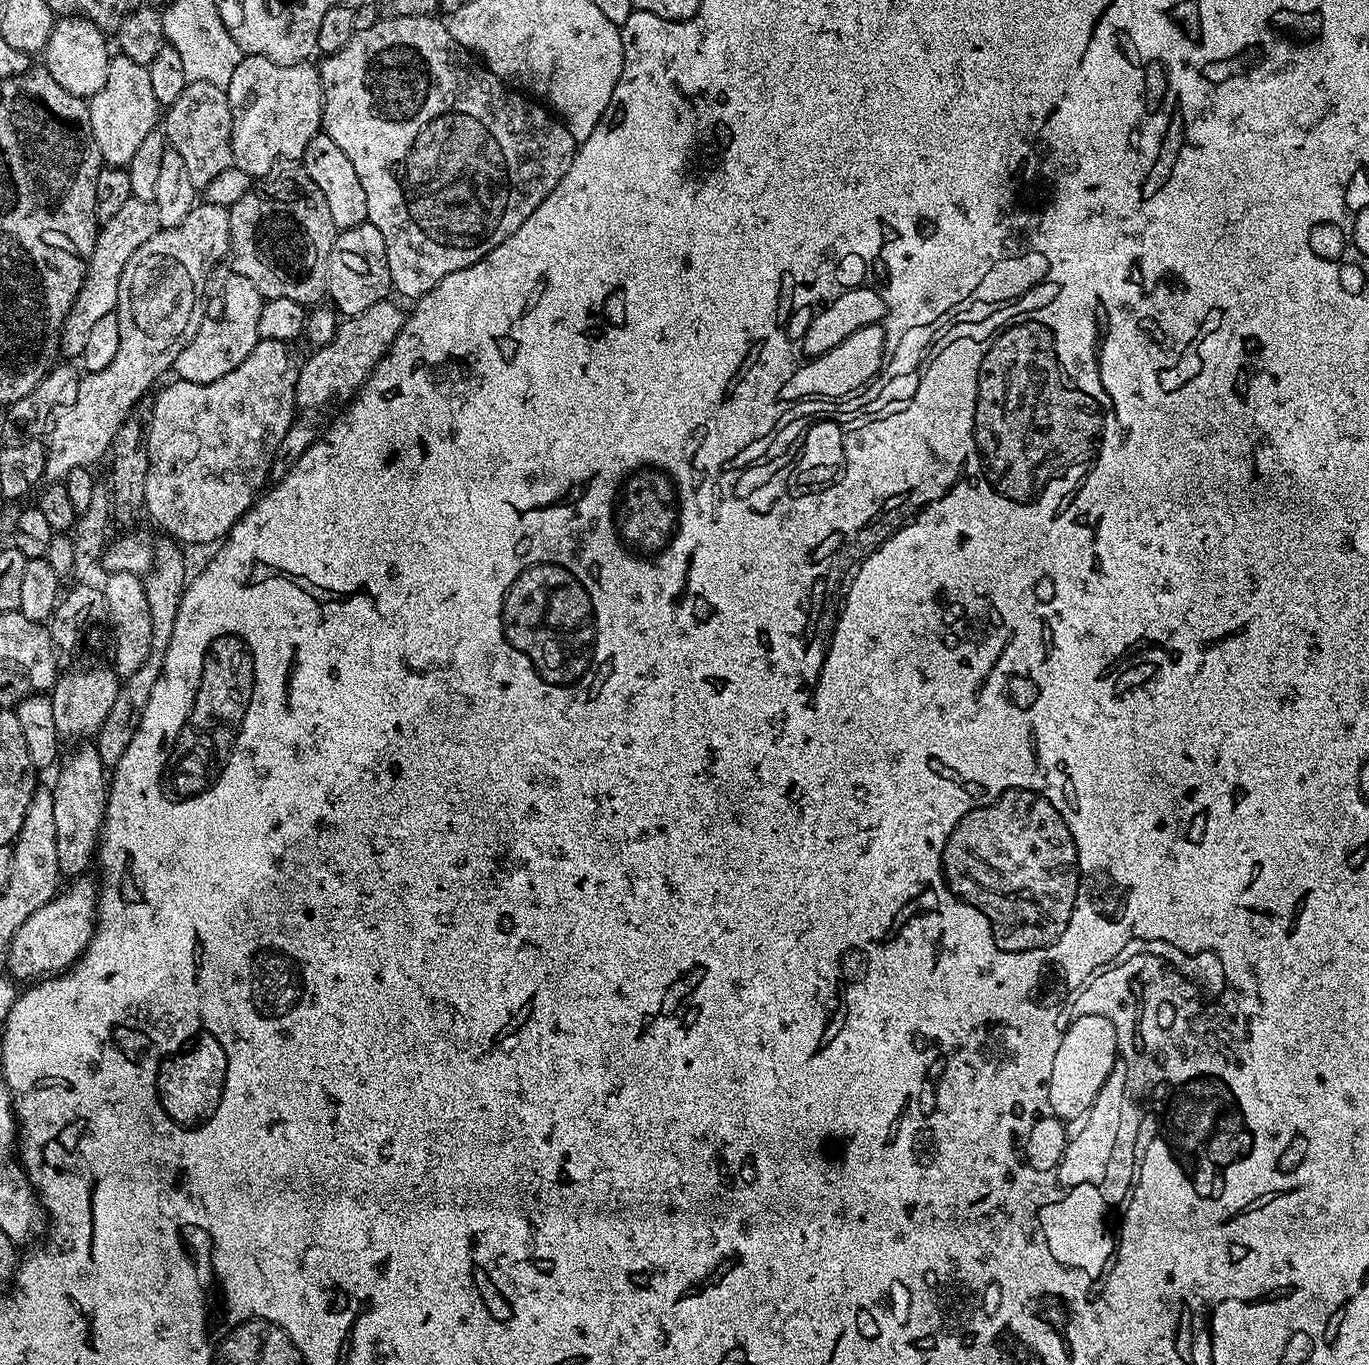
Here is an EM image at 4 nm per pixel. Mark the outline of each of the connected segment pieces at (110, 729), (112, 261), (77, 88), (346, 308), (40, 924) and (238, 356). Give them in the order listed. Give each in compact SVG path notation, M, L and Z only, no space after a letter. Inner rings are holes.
M164 538L161 544L157 543L154 548L152 557L152 569L143 577L144 589L146 590L146 602L150 605L150 626L152 627L152 637L150 638L150 654L146 654L146 662L142 662L142 666L138 666L138 670L134 670L134 674L123 677L118 690L118 698L114 698L114 706L110 706L110 714L106 714L106 722L102 722L102 726L97 730L94 743L98 754L102 758L105 769L115 769L116 764L122 758L122 754L126 754L126 746L130 746L130 738L134 738L134 734L138 730L138 722L142 718L142 710L146 710L146 702L150 702L150 690L154 690L154 682L158 682L161 670L164 669L164 659L166 658L166 650L170 646L170 638L174 634L174 618L178 614L178 606L180 605L180 595L183 594L186 581L189 579L190 571L184 565L185 549L181 547L175 539Z
M130 199L124 203L122 210L118 210L118 214L114 214L114 218L99 225L92 257L88 260L88 273L84 275L84 285L60 330L61 353L79 358L82 350L86 350L86 338L98 318L116 310L118 282L122 282L122 270L126 270L126 262L130 262L134 250L138 250L142 242L154 238L160 229L158 206L150 200Z
M65 16L53 23L42 59L58 86L62 86L62 90L70 90L70 94L75 96L91 98L102 90L102 86L106 86L110 51L108 52L104 36L105 33L97 24L92 24L83 16Z
M365 222L337 231L336 241L330 250L326 293L327 299L333 300L331 303L335 311L344 318L357 316L370 310L370 306L389 299L392 291L390 266L386 262L386 242L382 242L378 226Z
M76 878L69 884L72 884L69 888L61 887L54 899L46 902L46 906L38 906L38 910L34 910L14 934L8 957L13 972L11 975L15 979L32 980L58 974L75 964L88 948L95 932L98 888L88 878Z
M235 274L229 275L224 284L224 305L220 308L217 320L206 318L200 324L198 334L194 334L192 341L178 354L174 365L174 372L179 379L195 384L218 382L222 374L230 374L234 366L239 366L254 350L254 346L261 340L258 334L258 318L262 314L264 297L260 295L258 286L250 282L250 278L242 278Z

